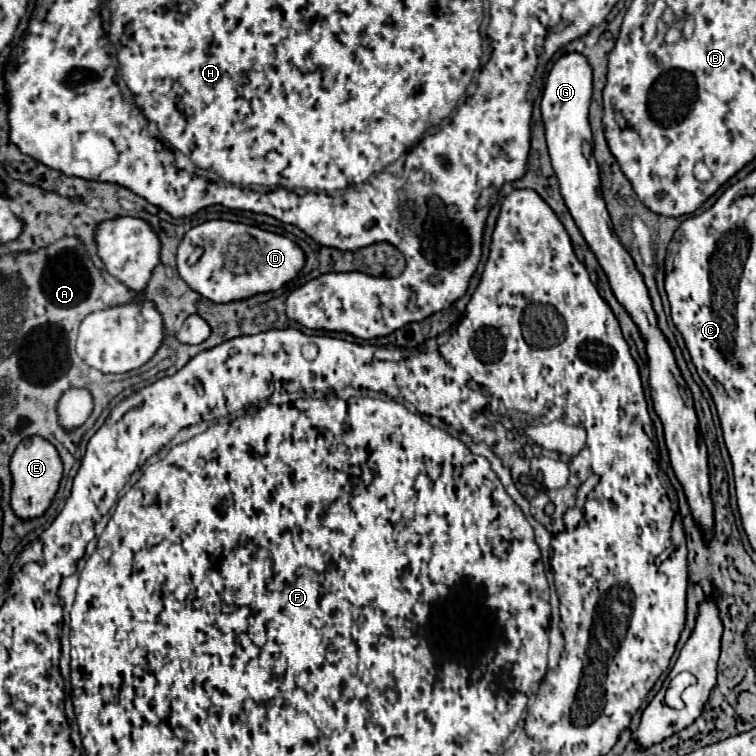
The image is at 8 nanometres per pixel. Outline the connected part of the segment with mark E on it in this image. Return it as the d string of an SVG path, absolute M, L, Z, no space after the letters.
M33 435L29 439L23 439L13 457L11 457L11 473L13 473L13 491L11 491L11 507L17 517L21 519L33 519L45 513L45 509L51 505L59 481L63 475L63 463L59 457L59 451L53 443L47 439L41 439L39 435Z

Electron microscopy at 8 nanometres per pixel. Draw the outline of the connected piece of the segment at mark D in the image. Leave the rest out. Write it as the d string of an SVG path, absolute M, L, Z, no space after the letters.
M201 223L185 233L177 251L177 271L181 279L213 303L231 303L257 293L277 291L289 283L303 265L305 253L297 243L283 235L261 231L259 227L243 223Z

